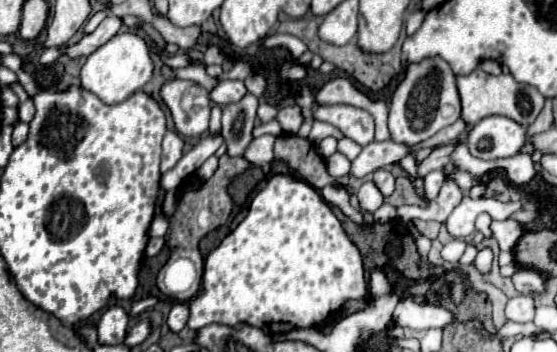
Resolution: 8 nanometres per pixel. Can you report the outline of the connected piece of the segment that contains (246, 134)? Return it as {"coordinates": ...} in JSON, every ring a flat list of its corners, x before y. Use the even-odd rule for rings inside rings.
{"coordinates":[[250,92,240,102,222,108,222,136,226,146,230,148,230,156,242,156,246,146,250,144,250,132,254,128,256,110,258,98]]}

